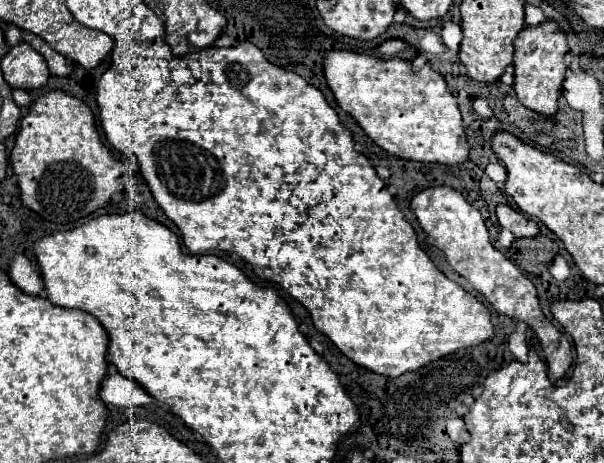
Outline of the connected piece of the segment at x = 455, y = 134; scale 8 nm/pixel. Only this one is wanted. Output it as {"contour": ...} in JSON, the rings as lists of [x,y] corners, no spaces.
{"contour":[[[332,50],[324,58],[324,76],[330,90],[336,96],[336,102],[344,112],[356,118],[362,130],[388,154],[394,154],[404,160],[416,162],[440,162],[458,166],[468,158],[466,134],[462,130],[462,116],[456,104],[454,94],[448,90],[442,74],[434,72],[428,64],[414,68],[410,60],[404,58],[378,58],[348,50]]]}

